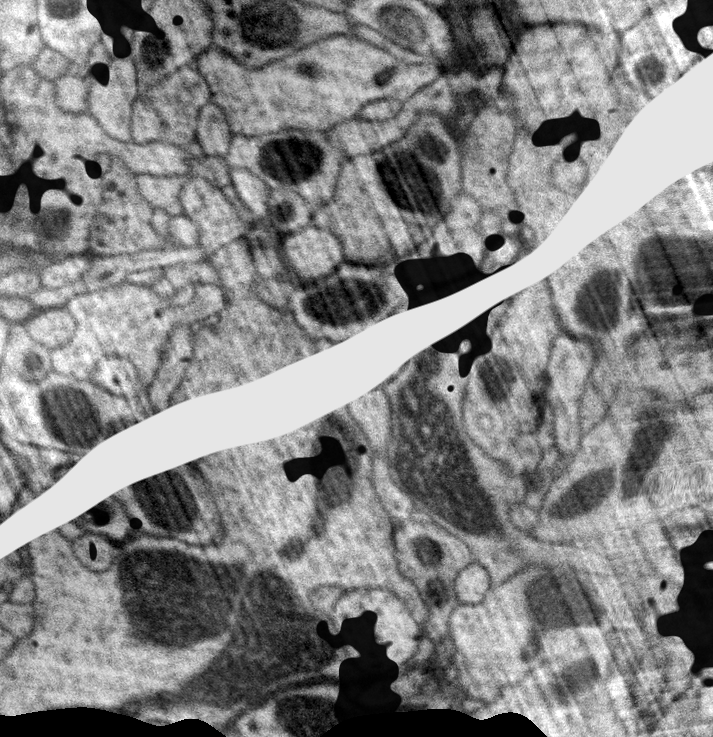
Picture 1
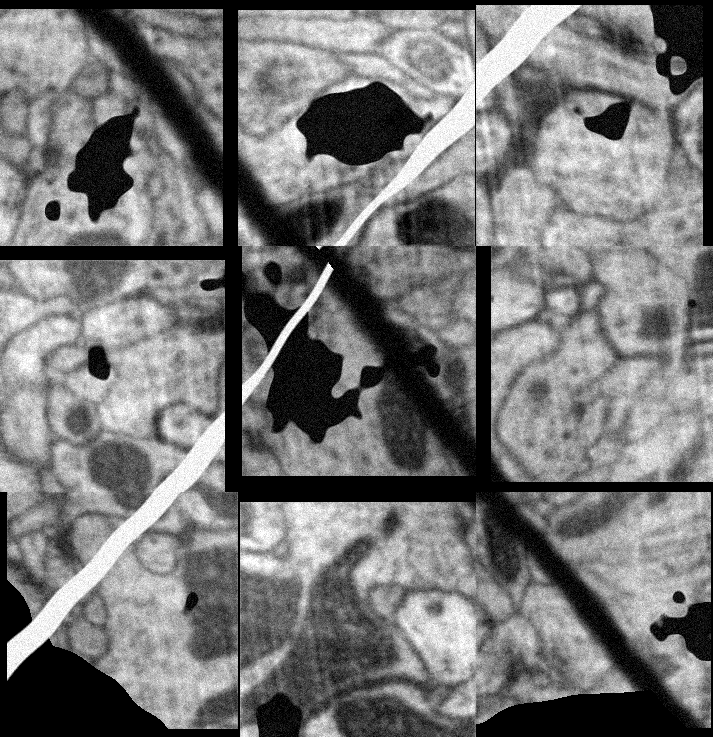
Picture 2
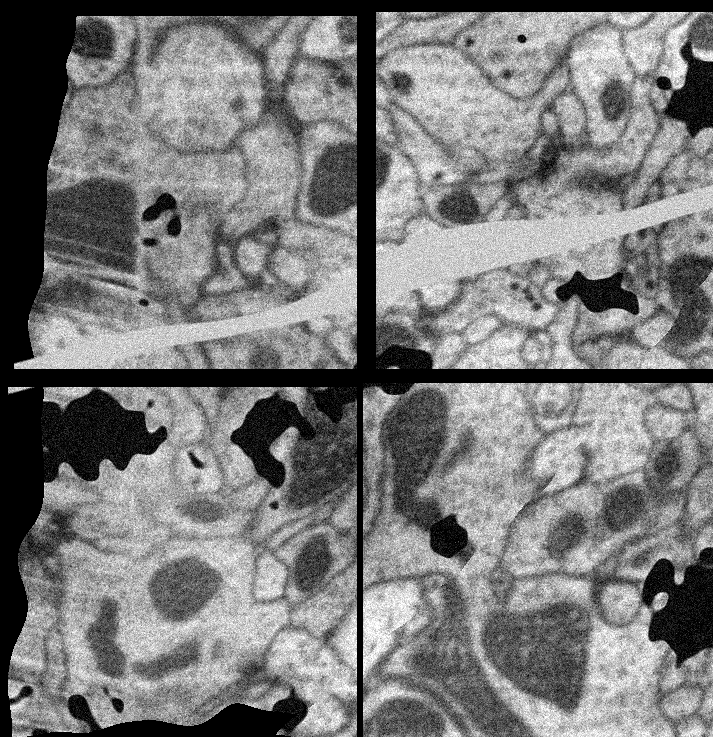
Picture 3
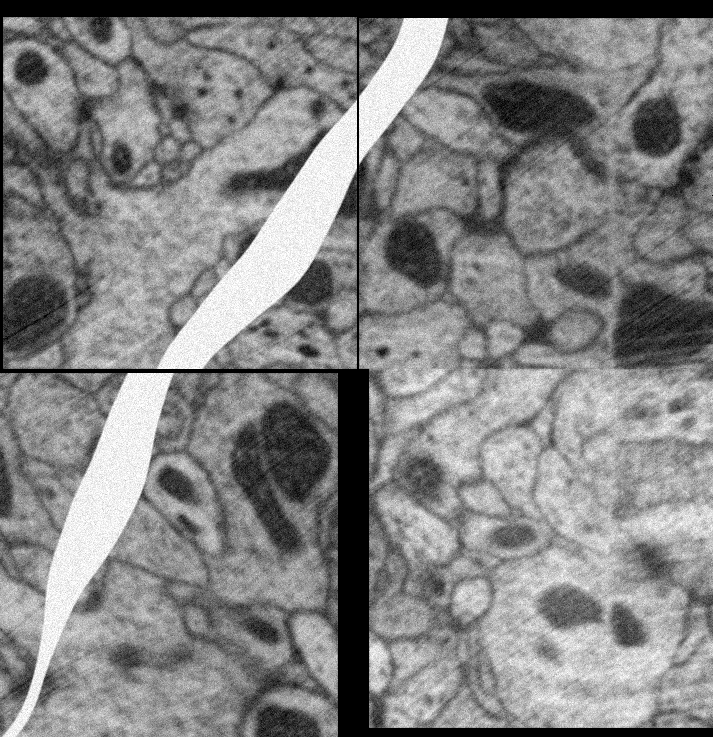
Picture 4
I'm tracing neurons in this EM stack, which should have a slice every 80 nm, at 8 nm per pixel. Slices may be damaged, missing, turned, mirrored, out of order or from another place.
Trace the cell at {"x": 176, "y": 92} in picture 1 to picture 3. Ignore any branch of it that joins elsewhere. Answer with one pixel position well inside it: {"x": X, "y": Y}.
{"x": 568, "y": 109}

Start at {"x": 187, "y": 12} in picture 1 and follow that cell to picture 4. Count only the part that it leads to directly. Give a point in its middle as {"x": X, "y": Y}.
{"x": 129, "y": 123}

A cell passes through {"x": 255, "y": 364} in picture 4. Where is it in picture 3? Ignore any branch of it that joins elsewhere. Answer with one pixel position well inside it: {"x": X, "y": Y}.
{"x": 515, "y": 301}

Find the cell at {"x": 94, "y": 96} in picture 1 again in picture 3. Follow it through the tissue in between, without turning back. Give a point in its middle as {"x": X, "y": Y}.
{"x": 563, "y": 201}

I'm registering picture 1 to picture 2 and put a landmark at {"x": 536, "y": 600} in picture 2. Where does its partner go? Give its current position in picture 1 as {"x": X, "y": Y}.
{"x": 463, "y": 618}

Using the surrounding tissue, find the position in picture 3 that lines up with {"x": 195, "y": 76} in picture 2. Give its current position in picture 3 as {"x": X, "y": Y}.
{"x": 564, "y": 38}

